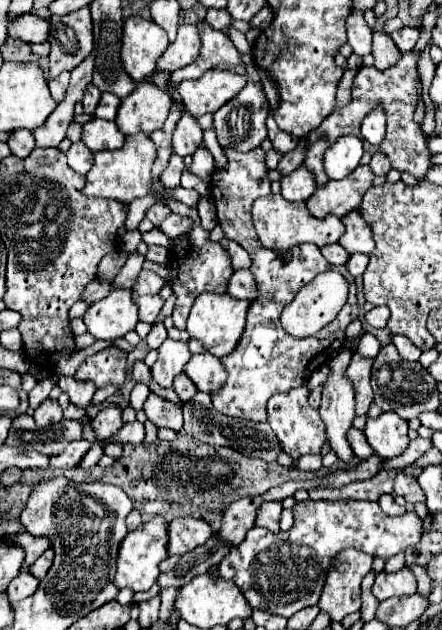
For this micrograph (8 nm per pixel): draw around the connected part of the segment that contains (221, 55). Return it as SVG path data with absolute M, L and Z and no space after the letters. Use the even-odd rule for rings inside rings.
M206 22L198 24L198 32L202 38L202 50L200 50L198 60L194 60L186 68L174 70L168 76L168 88L178 86L182 80L200 78L204 72L216 68L218 64L242 64L240 52L236 50L234 42L228 36L212 30Z

